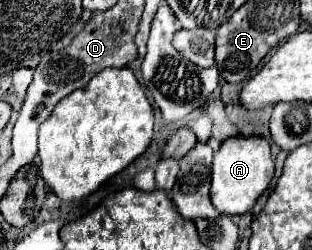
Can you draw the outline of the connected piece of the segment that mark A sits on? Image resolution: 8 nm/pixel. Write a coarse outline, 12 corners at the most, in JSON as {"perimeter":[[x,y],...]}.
{"perimeter":[[229,137],[213,157],[211,201],[247,213],[273,179],[269,141]]}

